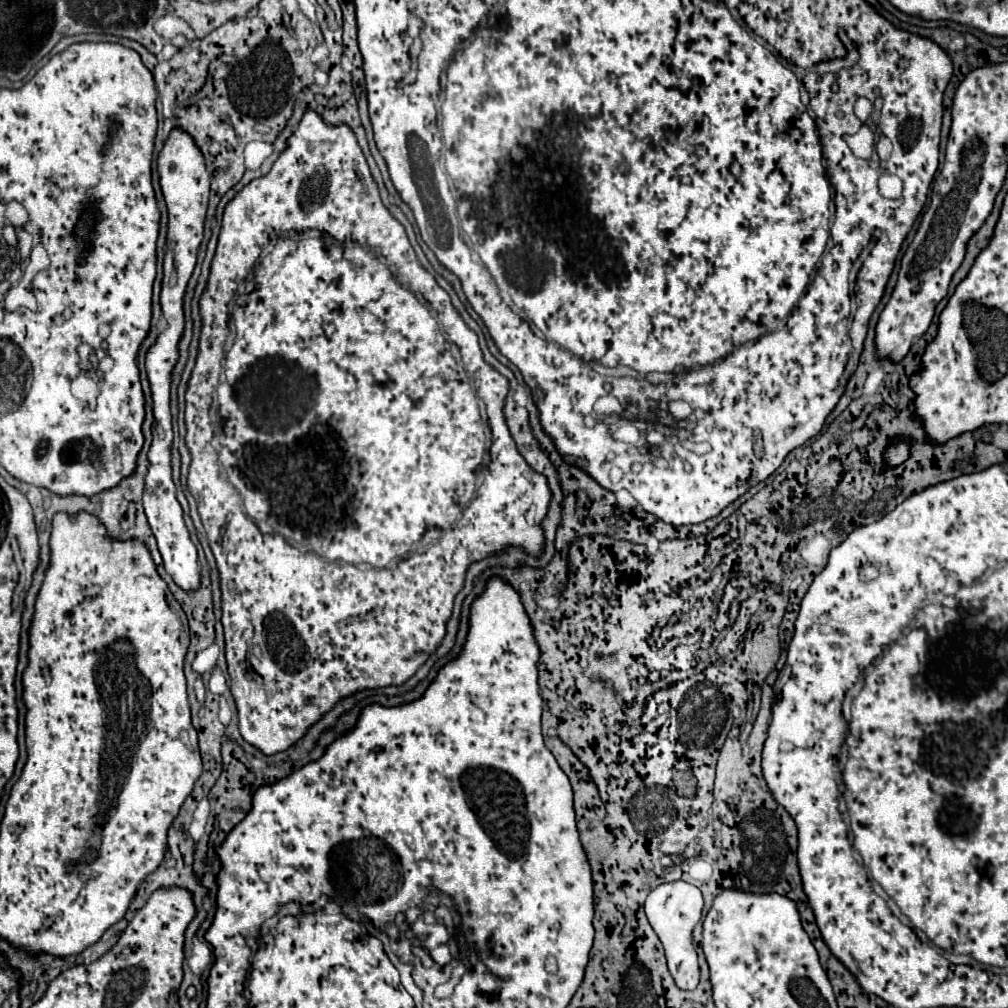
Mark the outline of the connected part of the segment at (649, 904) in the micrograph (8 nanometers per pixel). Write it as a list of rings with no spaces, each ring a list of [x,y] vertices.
[[[672,881],[672,883],[664,883],[664,885],[656,887],[646,899],[646,917],[666,949],[668,969],[670,969],[676,985],[680,989],[696,989],[700,980],[700,968],[696,949],[692,945],[692,929],[702,917],[700,889],[686,881]]]

